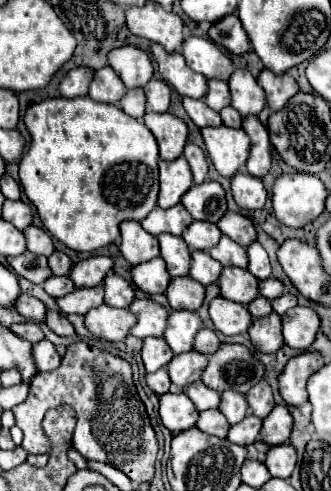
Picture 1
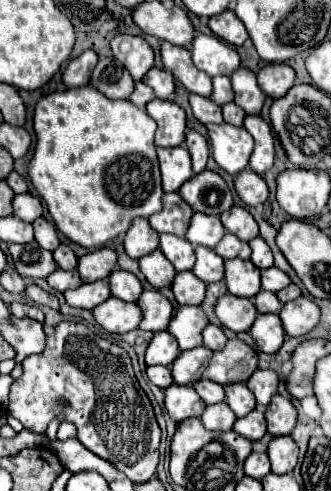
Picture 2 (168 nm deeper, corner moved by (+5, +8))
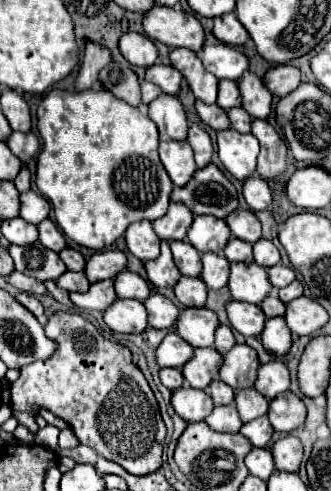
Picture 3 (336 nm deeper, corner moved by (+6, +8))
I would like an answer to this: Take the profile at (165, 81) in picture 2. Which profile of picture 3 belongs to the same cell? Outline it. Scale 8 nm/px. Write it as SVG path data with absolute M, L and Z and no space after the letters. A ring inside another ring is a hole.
M154 64L146 70L146 80L160 86L164 94L176 94L180 88L180 82L182 82L182 74L172 66Z

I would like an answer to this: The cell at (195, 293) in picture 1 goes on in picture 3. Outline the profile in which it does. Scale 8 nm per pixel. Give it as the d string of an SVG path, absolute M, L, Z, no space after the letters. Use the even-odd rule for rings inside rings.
M182 276L178 280L178 284L174 286L176 298L184 304L184 306L204 306L206 302L206 284L202 284L200 278L190 278L190 276Z

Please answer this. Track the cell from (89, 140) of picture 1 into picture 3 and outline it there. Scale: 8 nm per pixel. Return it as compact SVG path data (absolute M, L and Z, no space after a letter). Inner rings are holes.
M52 90L46 94L36 112L42 150L38 154L36 186L54 208L54 216L62 232L80 246L102 250L124 236L132 222L162 218L168 212L172 180L166 176L158 158L158 128L138 108L118 100L106 90L66 92Z

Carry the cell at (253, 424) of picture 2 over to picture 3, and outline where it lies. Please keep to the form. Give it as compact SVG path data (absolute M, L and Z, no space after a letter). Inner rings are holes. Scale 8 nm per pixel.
M260 416L260 418L252 420L252 422L246 422L240 428L240 434L246 436L252 442L252 446L258 446L258 448L264 448L270 442L272 432L274 430L272 430L272 426L268 422L268 416Z

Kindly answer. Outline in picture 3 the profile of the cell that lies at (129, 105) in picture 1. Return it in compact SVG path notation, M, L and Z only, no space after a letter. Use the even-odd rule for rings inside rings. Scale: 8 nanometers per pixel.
M146 80L140 84L140 88L142 88L142 102L144 102L144 104L150 104L156 96L162 94L162 90L160 90L156 84L146 82Z

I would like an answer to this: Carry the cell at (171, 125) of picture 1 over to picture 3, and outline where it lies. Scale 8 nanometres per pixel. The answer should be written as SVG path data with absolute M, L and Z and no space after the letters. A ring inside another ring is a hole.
M160 94L150 102L150 118L156 122L158 132L166 140L186 140L188 120L186 112L176 96Z

